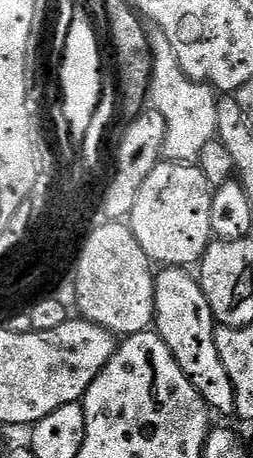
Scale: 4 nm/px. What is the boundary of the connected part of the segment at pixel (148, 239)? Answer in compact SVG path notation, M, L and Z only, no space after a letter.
M161 162L155 167L153 174L149 174L145 182L141 182L141 190L137 190L137 198L133 202L129 227L139 249L145 253L152 265L190 269L203 259L204 254L207 253L208 244L213 240L209 226L211 193L204 181L202 167L188 164Z

